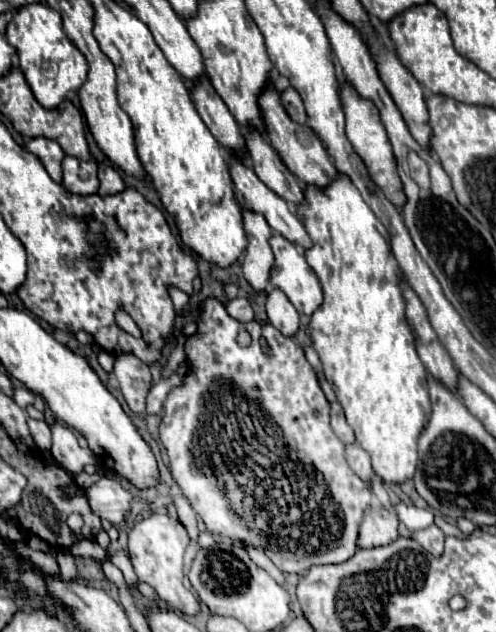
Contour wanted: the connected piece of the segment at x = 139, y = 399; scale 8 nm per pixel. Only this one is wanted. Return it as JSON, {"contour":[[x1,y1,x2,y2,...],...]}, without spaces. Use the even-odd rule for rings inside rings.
{"contour":[[121,353,115,357,113,373,119,381,119,387,125,395,125,401,131,407,131,411,137,415,143,415,145,399,147,399,147,393,151,387,149,365,145,365,133,353]]}

